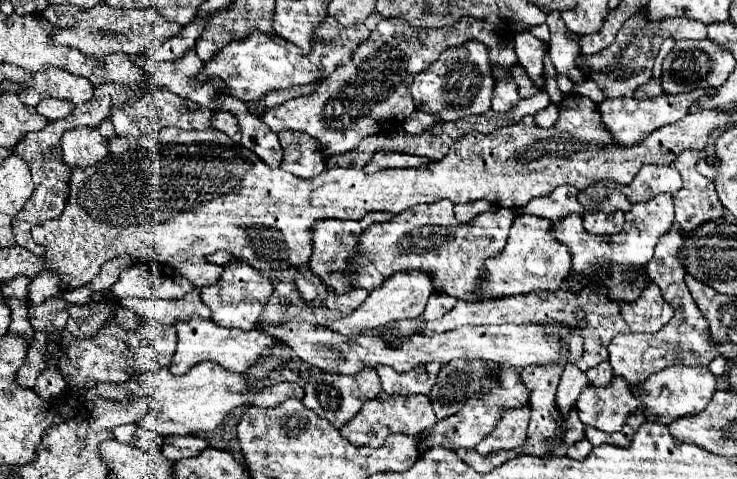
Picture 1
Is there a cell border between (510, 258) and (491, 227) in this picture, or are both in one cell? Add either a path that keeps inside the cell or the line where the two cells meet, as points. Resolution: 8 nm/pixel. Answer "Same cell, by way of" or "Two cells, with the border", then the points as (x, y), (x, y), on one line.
Two cells, with the border (481, 299), (477, 297), (476, 293), (479, 283), (483, 278), (486, 262), (504, 251), (505, 242)

